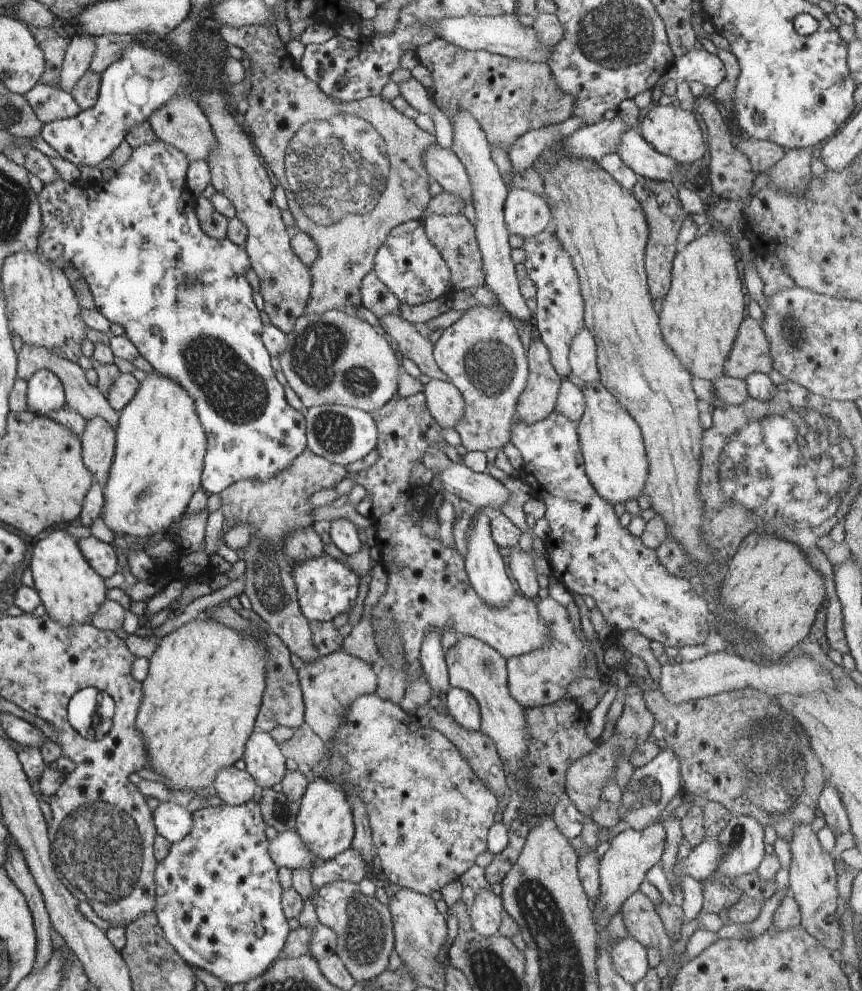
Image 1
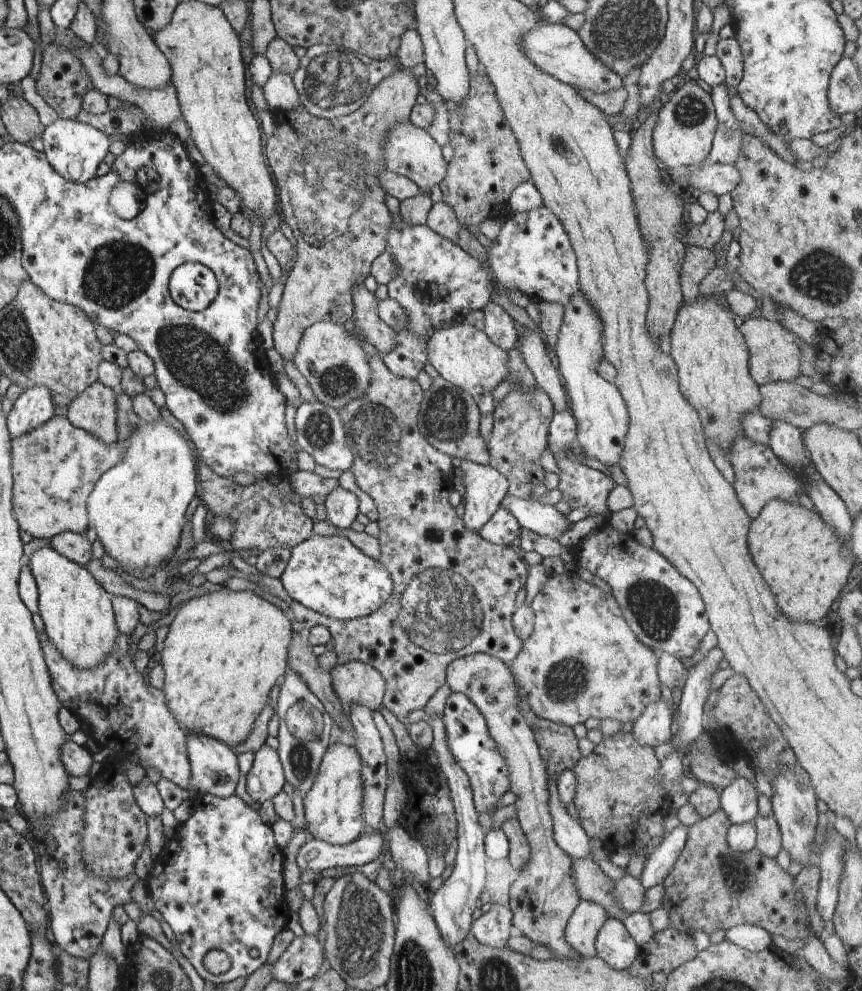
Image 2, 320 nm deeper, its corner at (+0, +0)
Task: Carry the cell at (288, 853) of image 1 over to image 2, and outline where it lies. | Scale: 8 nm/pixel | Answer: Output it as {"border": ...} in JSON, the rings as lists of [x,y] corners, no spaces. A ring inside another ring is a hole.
{"border":[[[380,831],[364,833],[350,844],[340,846],[325,843],[320,839],[308,838],[297,854],[297,865],[300,870],[322,872],[337,866],[364,866],[380,858],[384,850],[387,835]]]}

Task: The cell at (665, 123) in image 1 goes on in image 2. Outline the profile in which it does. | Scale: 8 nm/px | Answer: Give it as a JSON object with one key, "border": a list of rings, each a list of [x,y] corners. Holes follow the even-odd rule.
{"border":[[[682,78],[672,98],[659,111],[657,123],[653,130],[653,151],[663,169],[691,168],[702,164],[711,151],[713,138],[717,129],[717,116],[711,99],[711,93],[705,92],[696,81]]]}

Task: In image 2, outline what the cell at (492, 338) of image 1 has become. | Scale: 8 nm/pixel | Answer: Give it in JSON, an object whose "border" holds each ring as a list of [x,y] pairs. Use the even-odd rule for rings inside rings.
{"border":[[[464,322],[433,332],[427,342],[428,362],[438,371],[439,376],[476,399],[485,392],[492,392],[506,380],[507,352],[495,345],[485,331],[480,331],[476,326]]]}

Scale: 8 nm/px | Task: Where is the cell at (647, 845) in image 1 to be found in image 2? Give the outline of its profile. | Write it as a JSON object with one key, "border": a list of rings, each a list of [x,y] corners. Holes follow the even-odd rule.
{"border":[[[580,899],[565,928],[566,942],[580,958],[597,956],[596,937],[607,918],[608,911],[595,900]]]}

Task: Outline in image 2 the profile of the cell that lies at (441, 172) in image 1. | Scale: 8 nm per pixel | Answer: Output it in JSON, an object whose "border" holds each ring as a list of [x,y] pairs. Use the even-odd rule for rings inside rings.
{"border":[[[410,120],[396,123],[395,127],[387,132],[383,152],[384,165],[388,171],[412,180],[422,192],[425,191],[427,194],[432,186],[440,184],[445,179],[450,170],[444,161],[441,146],[426,129],[413,125]]]}

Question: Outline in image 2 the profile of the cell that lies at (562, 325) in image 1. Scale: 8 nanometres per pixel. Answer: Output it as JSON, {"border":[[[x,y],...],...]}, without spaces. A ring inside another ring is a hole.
{"border":[[[385,193],[384,203],[390,215],[390,232],[386,251],[390,253],[397,268],[397,275],[387,284],[388,294],[403,308],[407,317],[405,330],[395,338],[397,345],[382,360],[388,370],[399,377],[416,379],[418,373],[428,363],[427,342],[433,332],[445,329],[452,322],[463,322],[472,310],[482,310],[492,302],[494,293],[500,290],[522,290],[527,297],[536,301],[558,303],[565,308],[571,298],[580,292],[577,256],[572,248],[569,233],[560,219],[548,207],[542,206],[528,212],[517,212],[501,226],[500,233],[490,246],[486,247],[486,262],[471,257],[455,242],[440,236],[428,225],[408,225],[400,216],[400,201]]]}

